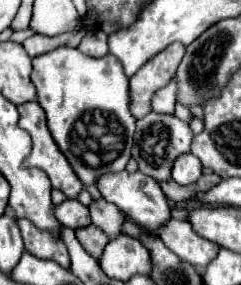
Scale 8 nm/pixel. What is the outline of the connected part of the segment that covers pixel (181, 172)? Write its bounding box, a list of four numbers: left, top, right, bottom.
[171,154,203,186]

